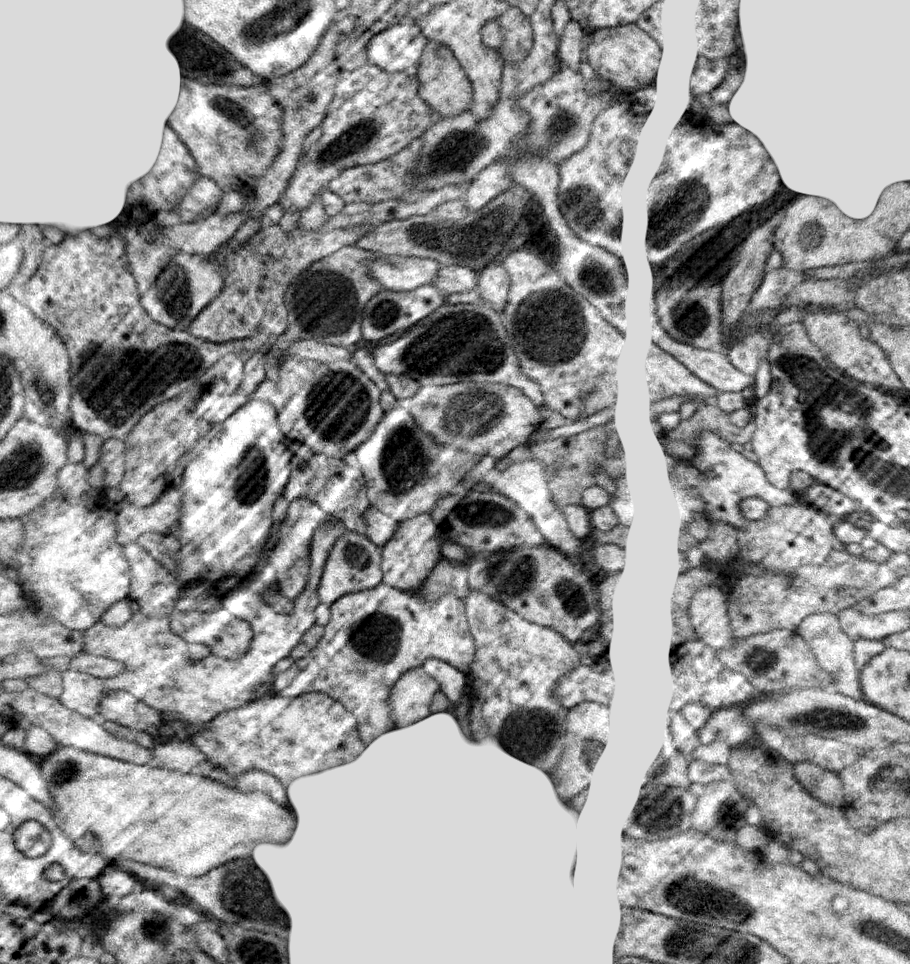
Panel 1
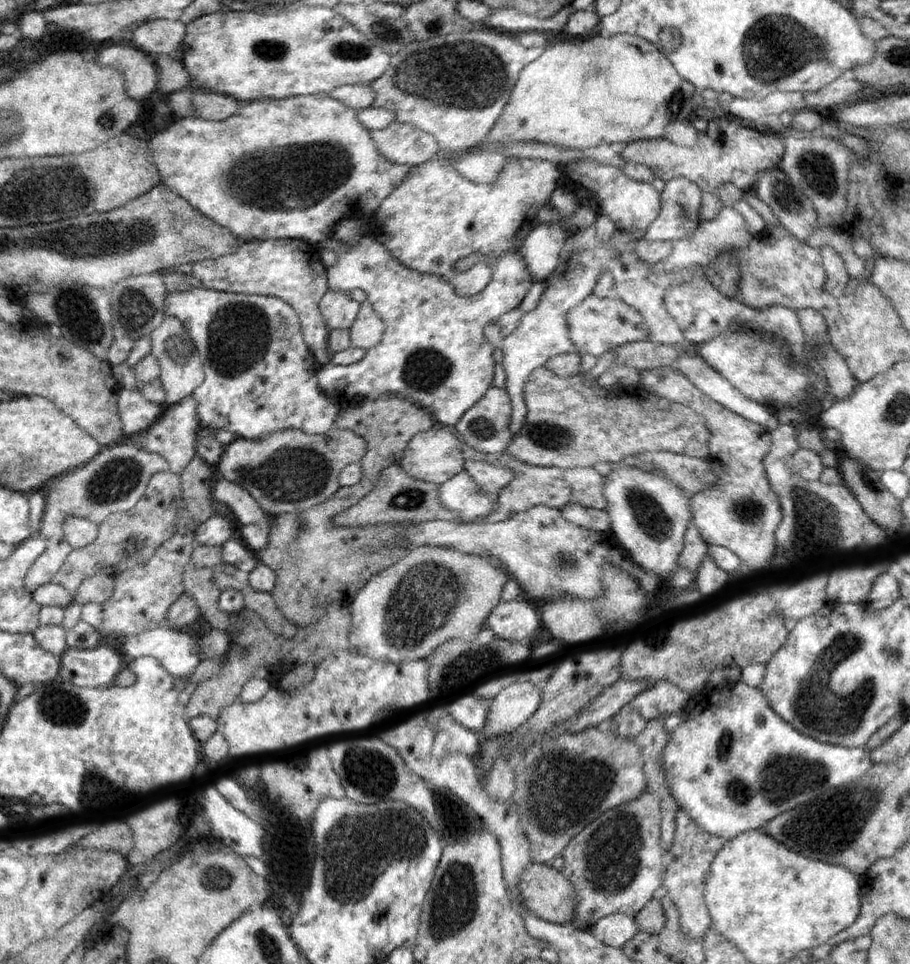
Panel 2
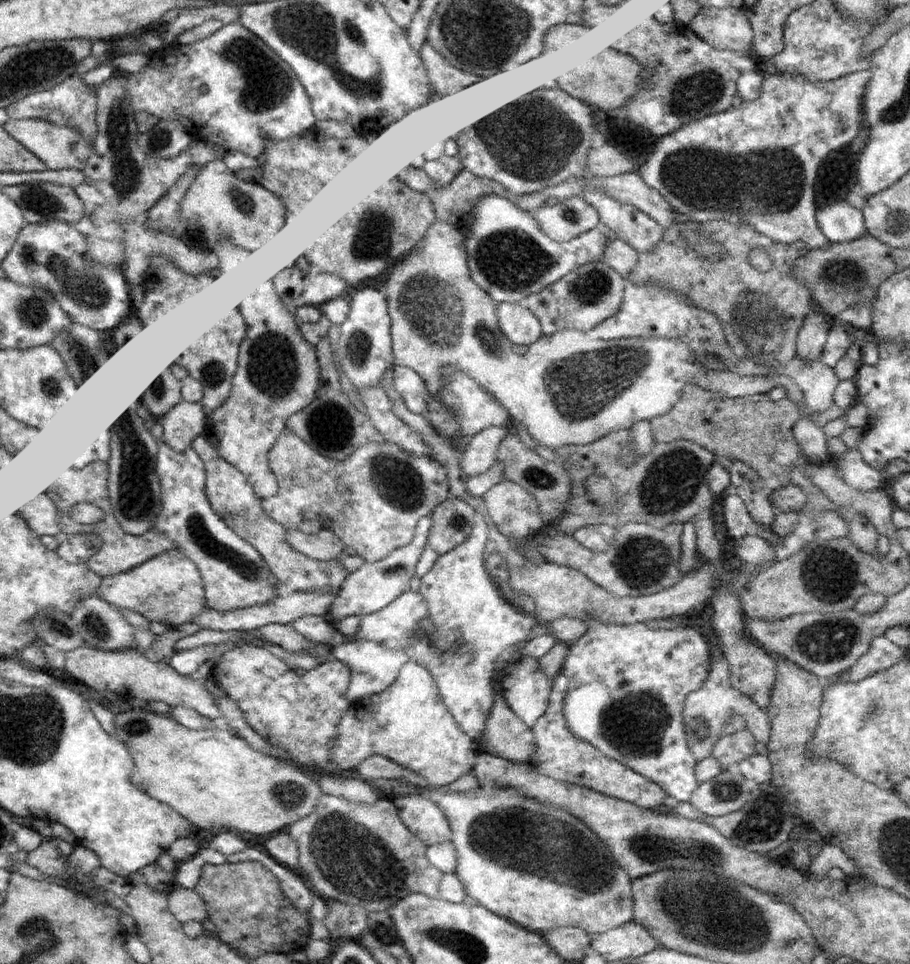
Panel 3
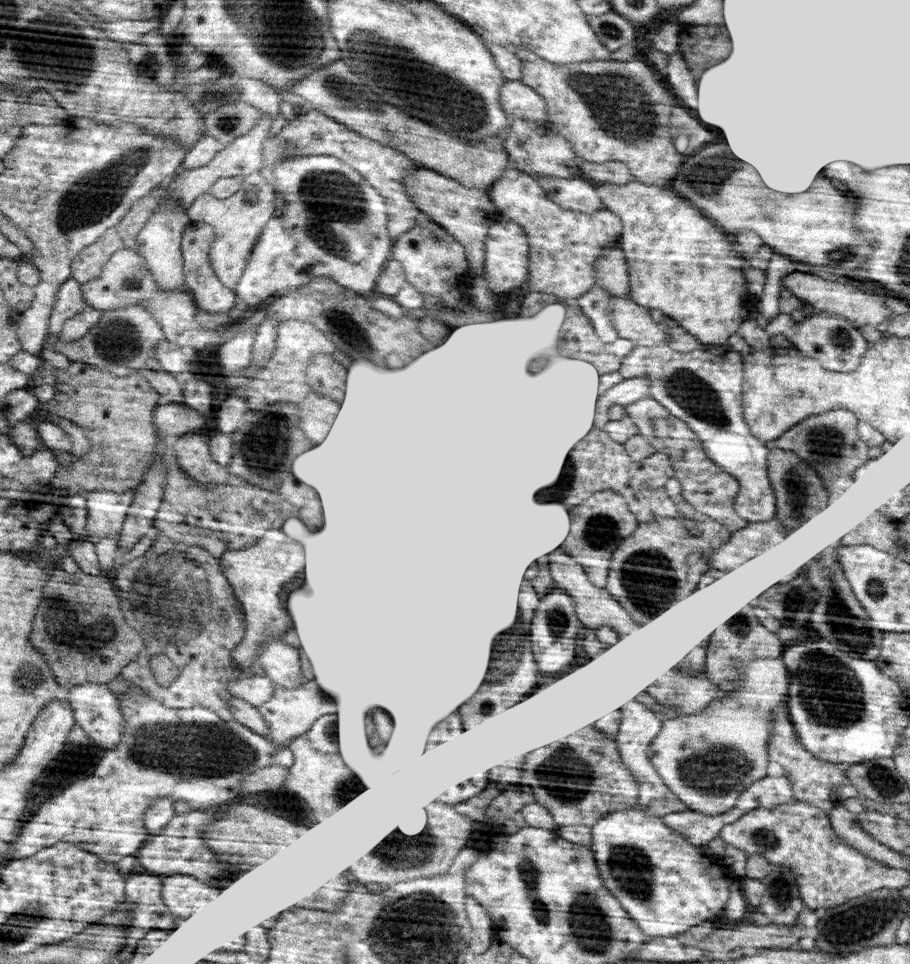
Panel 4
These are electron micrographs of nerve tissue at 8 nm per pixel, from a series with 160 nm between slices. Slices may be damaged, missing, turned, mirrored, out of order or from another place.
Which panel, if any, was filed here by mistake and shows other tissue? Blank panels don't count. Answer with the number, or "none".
none

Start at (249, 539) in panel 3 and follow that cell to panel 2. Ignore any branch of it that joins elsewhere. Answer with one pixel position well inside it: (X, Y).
(594, 324)

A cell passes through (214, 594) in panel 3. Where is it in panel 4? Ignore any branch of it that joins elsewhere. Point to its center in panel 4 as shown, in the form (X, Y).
(703, 386)

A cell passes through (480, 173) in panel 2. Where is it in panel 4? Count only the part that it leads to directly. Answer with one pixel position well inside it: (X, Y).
(578, 194)

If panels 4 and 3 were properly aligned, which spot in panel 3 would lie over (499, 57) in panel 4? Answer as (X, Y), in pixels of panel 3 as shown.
(484, 896)

